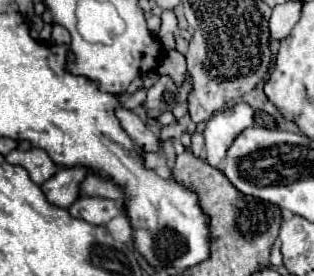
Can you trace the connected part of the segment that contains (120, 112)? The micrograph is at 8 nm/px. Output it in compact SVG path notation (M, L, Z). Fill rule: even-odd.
M117 108L117 110L115 110L115 116L119 118L121 128L129 134L129 138L131 138L143 152L157 152L157 150L161 150L161 146L159 146L159 136L153 134L135 112Z

